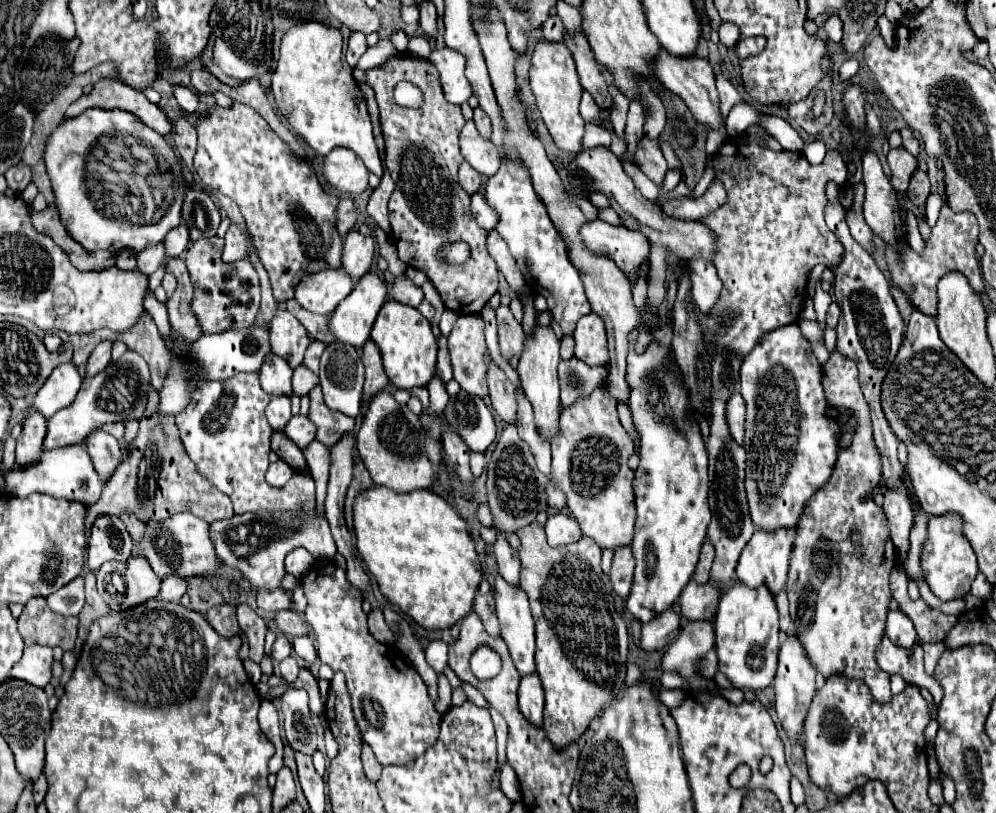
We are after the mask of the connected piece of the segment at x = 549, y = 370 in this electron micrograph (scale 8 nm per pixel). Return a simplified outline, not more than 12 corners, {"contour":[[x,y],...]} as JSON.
{"contour":[[525,338],[519,376],[539,436],[559,436],[559,338]]}

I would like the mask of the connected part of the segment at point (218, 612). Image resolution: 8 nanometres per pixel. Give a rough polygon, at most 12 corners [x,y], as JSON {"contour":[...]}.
{"contour":[[213,606],[205,618],[225,638],[239,632],[235,608]]}

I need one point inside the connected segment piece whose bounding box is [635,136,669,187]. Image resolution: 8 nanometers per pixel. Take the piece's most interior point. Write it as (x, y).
(649, 156)

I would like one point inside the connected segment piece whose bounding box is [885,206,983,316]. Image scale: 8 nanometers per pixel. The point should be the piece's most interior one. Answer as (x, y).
(952, 245)

